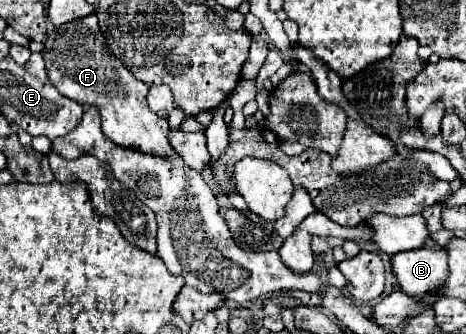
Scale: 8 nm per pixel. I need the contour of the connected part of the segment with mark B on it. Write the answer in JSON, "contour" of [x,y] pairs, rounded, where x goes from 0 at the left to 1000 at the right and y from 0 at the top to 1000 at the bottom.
{"contour":[[[925,716],[908,746],[852,757],[839,769],[839,793],[856,859],[873,883],[925,913],[938,895],[929,871],[951,853],[959,829],[959,751]]]}

